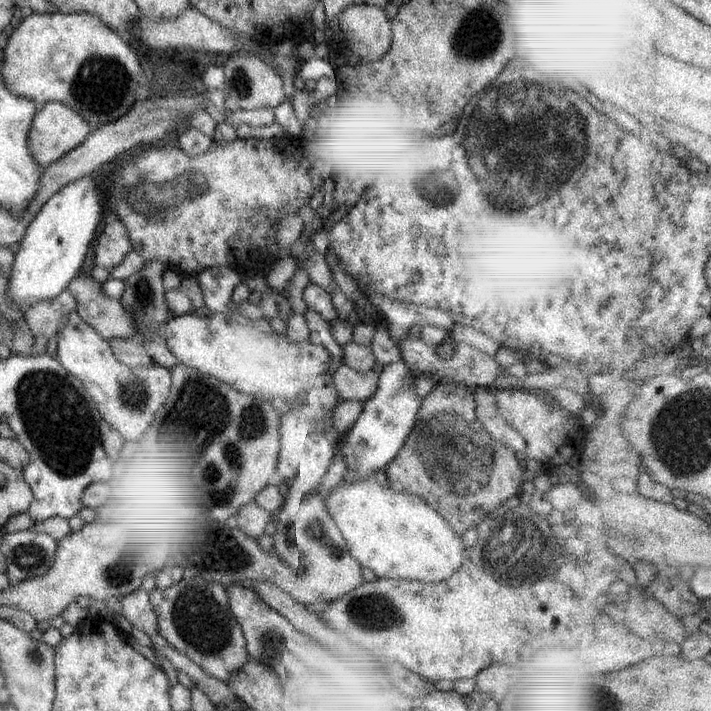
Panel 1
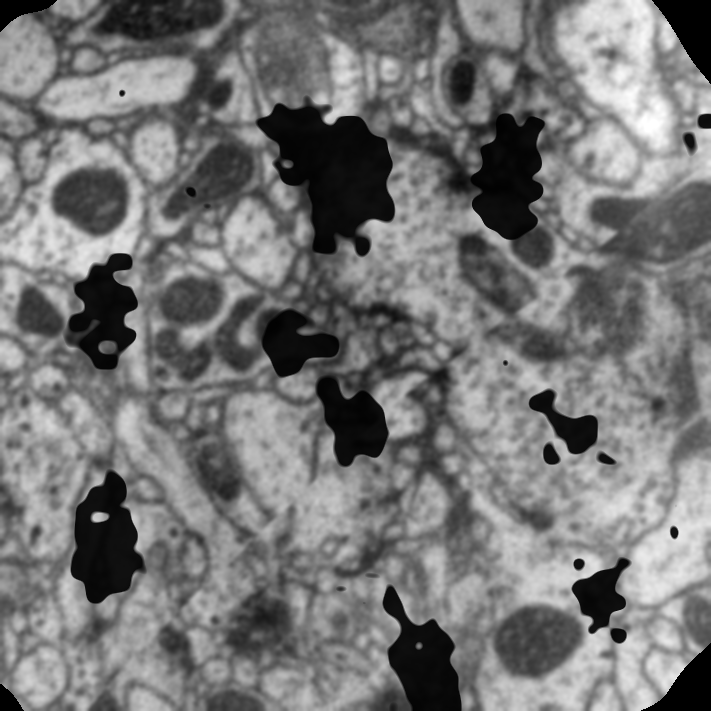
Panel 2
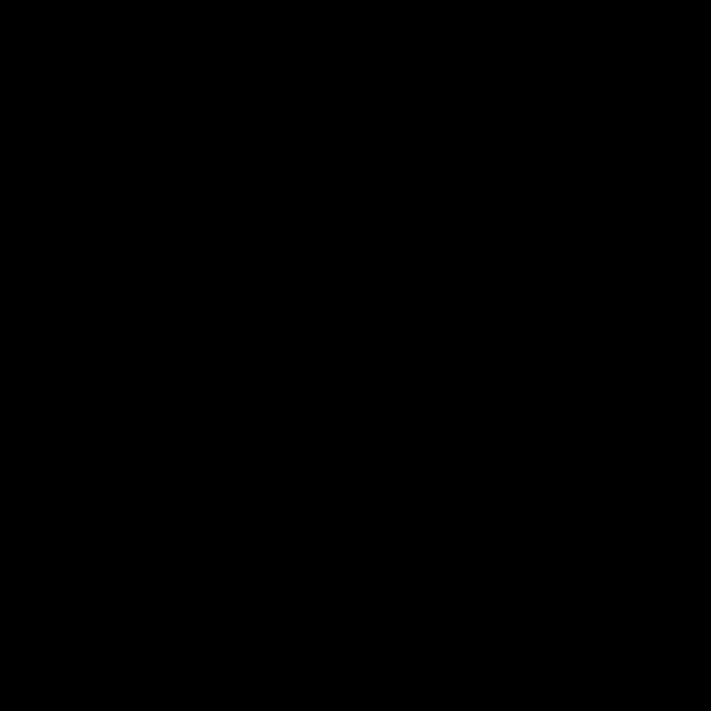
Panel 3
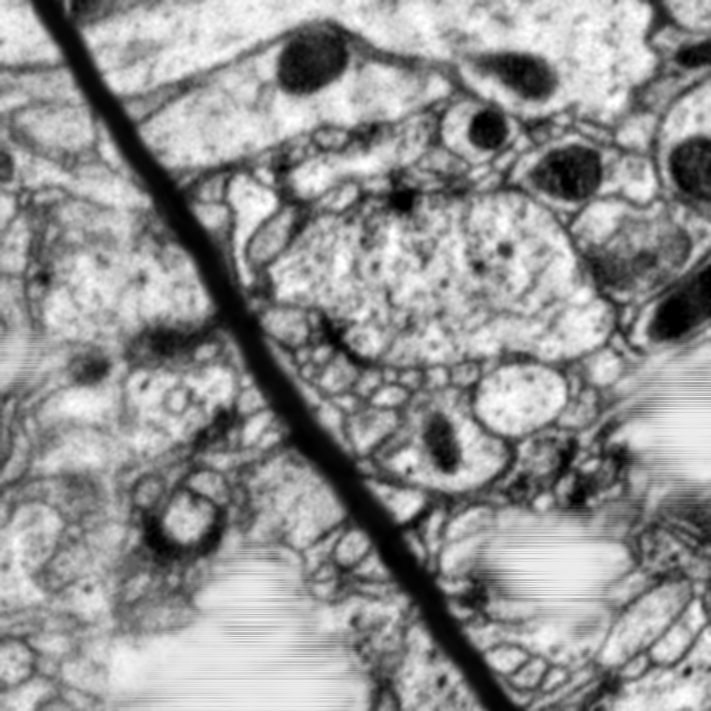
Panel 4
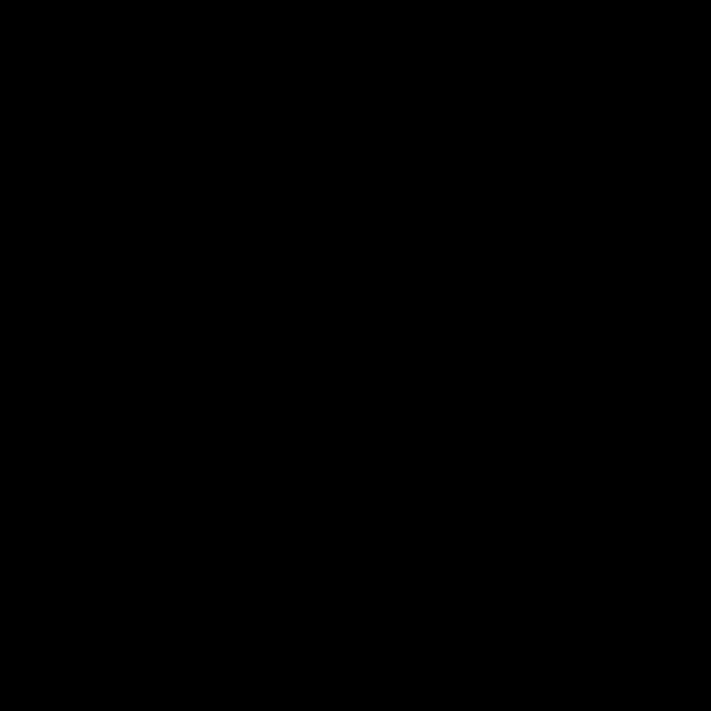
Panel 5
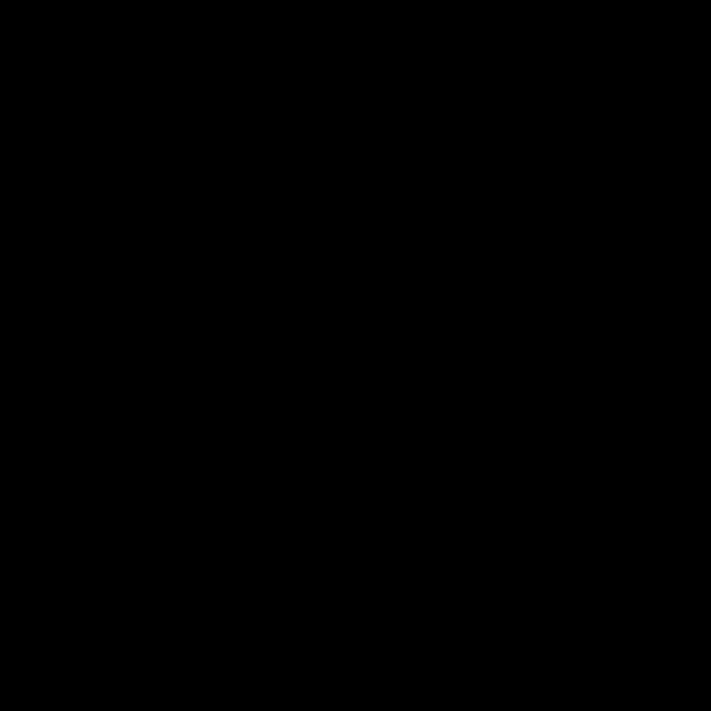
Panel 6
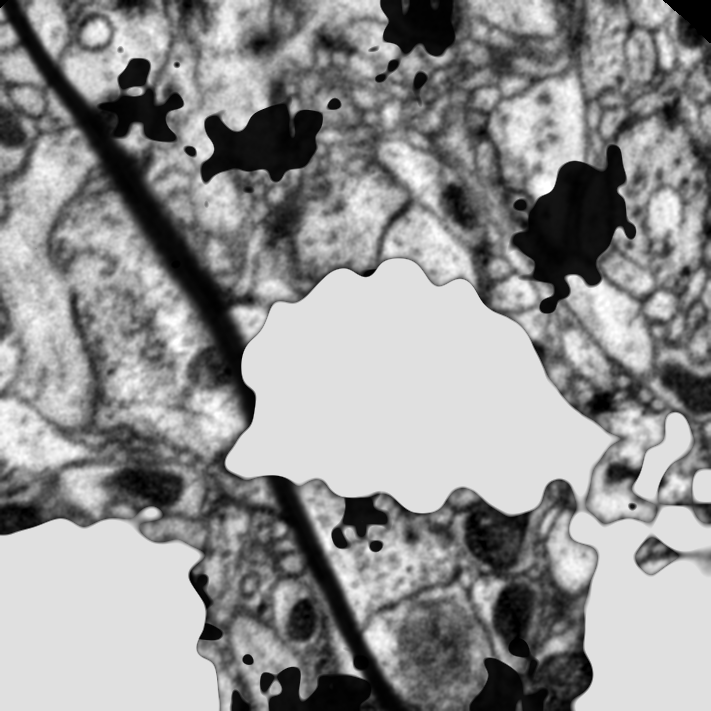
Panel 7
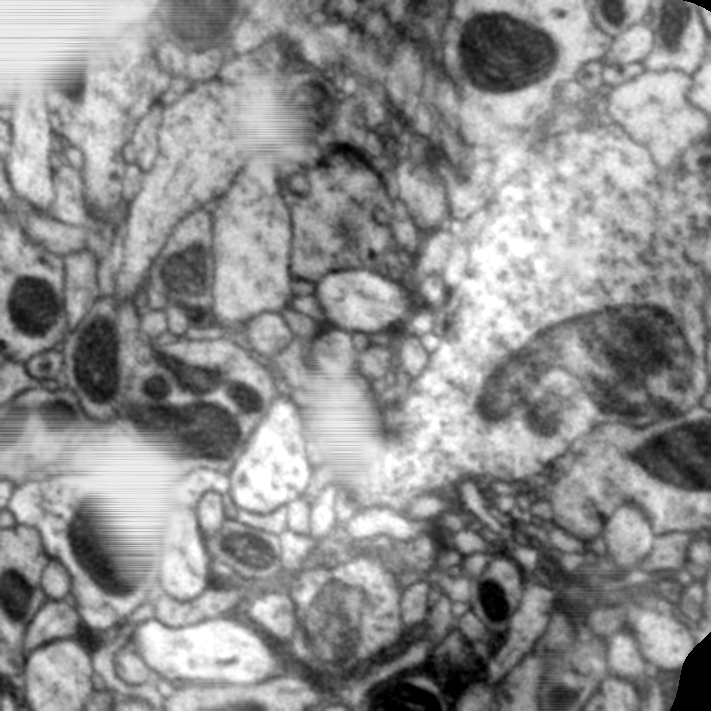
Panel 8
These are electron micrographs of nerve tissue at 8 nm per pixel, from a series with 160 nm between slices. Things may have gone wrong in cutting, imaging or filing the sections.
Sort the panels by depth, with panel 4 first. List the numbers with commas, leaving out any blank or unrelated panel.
4, 7, 2, 8, 1

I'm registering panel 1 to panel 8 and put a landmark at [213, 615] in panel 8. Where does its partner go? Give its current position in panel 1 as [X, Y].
[62, 297]

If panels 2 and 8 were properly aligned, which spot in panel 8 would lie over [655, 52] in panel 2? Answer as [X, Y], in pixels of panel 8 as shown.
[687, 600]

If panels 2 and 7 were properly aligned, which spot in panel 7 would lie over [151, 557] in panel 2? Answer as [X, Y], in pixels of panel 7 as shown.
[537, 132]

